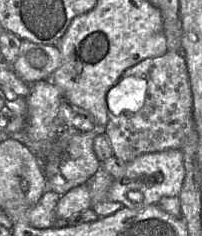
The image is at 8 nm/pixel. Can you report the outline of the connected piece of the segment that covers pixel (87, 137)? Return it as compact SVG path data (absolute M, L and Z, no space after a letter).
M67 125L52 142L52 150L43 160L43 172L46 178L46 191L54 191L60 195L67 193L74 187L85 184L89 178L101 168L93 143L97 131L82 132Z

